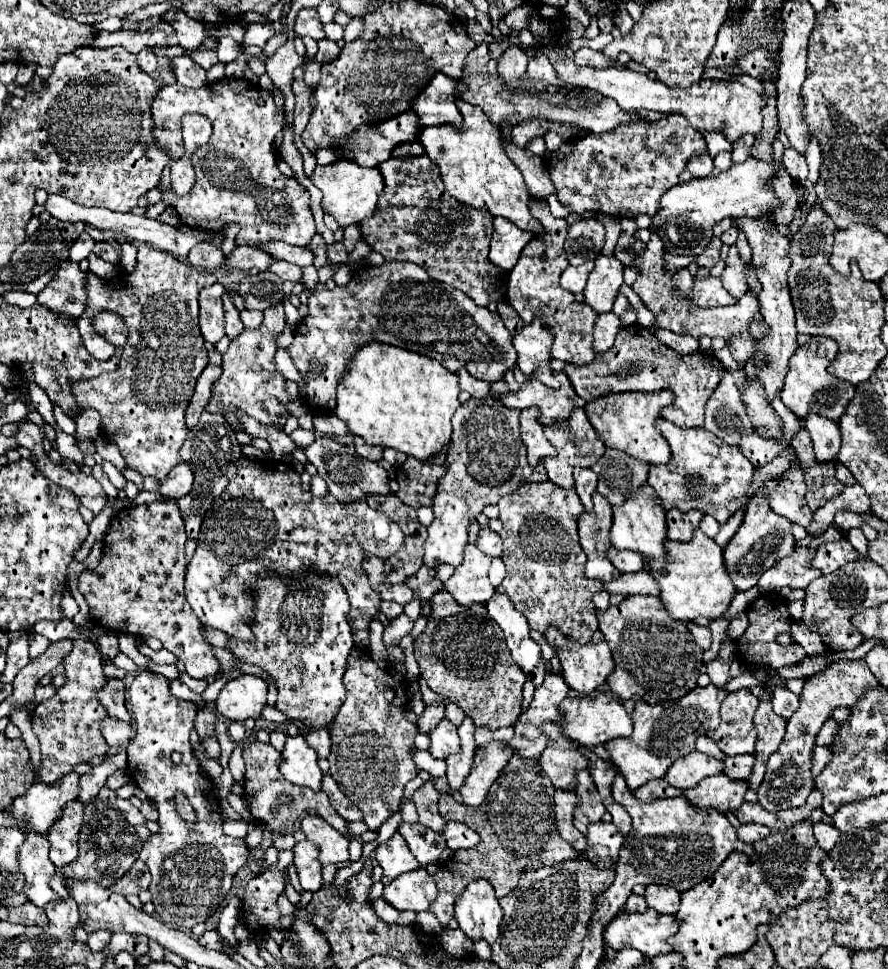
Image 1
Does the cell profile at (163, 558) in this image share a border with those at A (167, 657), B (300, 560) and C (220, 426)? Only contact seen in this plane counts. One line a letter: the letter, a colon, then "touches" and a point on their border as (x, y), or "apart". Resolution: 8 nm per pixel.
A: touches (170, 652)
B: touches (187, 600)
C: touches (182, 518)

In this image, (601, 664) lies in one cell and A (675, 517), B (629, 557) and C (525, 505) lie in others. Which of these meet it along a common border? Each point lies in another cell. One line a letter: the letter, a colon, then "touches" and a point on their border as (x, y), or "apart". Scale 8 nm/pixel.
A: apart
B: apart
C: touches (565, 634)

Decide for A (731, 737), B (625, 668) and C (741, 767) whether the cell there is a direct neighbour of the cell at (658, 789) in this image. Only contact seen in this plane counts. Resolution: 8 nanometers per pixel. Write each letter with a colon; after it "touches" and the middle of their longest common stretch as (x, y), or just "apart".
A: apart
B: apart
C: apart

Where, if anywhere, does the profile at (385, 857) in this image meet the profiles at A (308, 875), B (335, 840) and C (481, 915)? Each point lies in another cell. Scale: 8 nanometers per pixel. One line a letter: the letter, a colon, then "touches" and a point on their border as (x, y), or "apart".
A: apart
B: apart
C: apart

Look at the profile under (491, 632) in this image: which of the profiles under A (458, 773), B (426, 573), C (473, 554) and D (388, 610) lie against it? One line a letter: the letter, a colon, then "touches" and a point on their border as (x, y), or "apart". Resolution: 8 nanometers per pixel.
A: touches (472, 720)
B: touches (435, 594)
C: touches (459, 602)
D: apart

